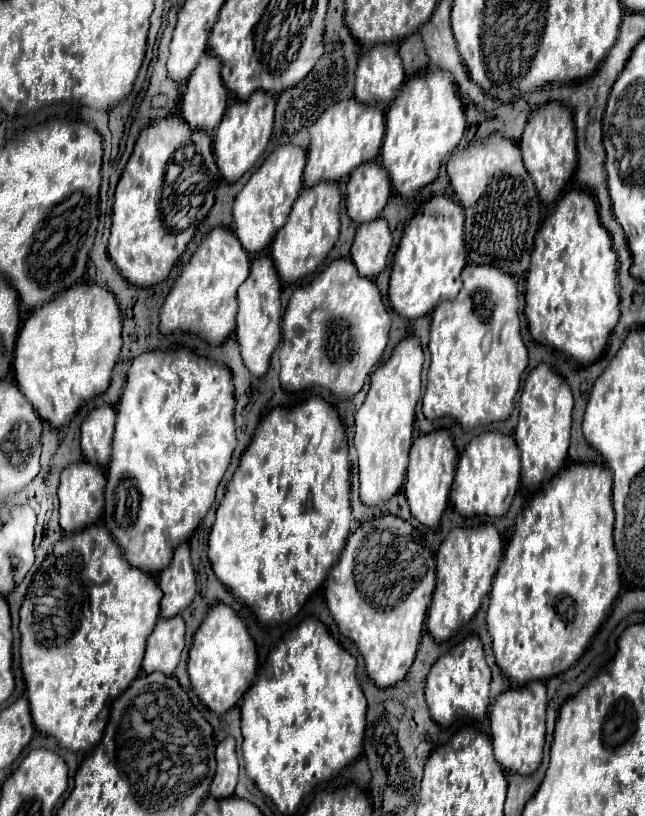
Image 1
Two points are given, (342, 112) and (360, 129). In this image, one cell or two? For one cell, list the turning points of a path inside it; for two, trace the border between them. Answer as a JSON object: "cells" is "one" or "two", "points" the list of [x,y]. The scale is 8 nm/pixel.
{"cells":"one","points":[[348,126]]}

